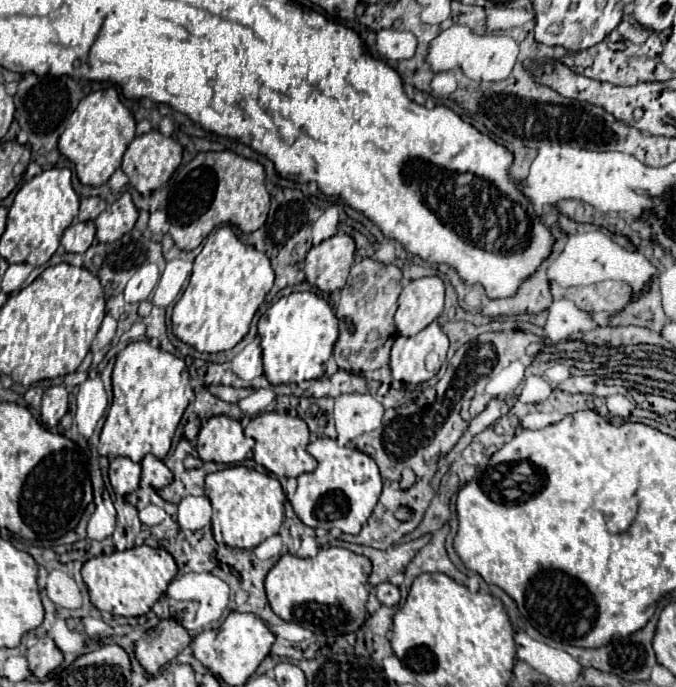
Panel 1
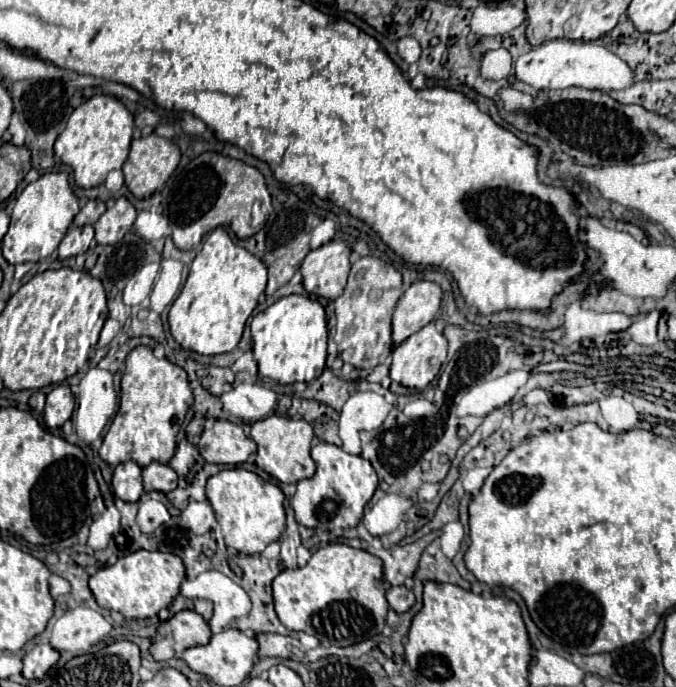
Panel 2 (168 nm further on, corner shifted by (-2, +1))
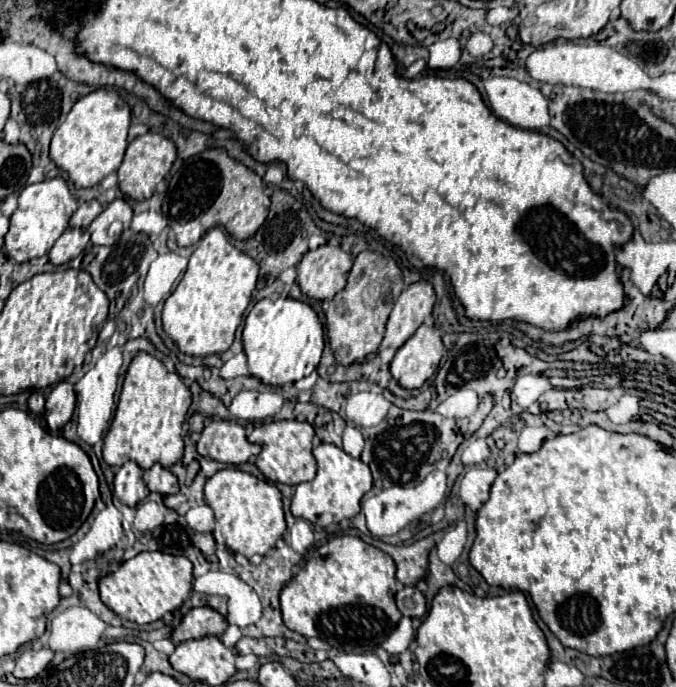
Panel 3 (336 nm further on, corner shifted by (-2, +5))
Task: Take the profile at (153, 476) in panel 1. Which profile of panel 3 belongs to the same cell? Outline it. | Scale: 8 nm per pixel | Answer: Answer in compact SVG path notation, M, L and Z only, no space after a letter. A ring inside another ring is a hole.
M154 463L150 469L144 471L144 483L150 491L156 491L160 495L172 495L178 491L176 475L160 463Z

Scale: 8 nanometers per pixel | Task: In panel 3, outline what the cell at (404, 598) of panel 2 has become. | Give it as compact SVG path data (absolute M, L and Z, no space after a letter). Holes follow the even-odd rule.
M402 587L396 593L396 605L408 617L422 617L426 613L426 599L416 587Z

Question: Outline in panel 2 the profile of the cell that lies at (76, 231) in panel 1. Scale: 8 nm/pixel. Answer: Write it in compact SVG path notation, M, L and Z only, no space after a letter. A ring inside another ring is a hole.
M92 225L70 227L68 233L64 235L60 247L58 247L58 259L68 259L68 257L84 253L88 249L88 245L90 245L92 239L94 239Z

